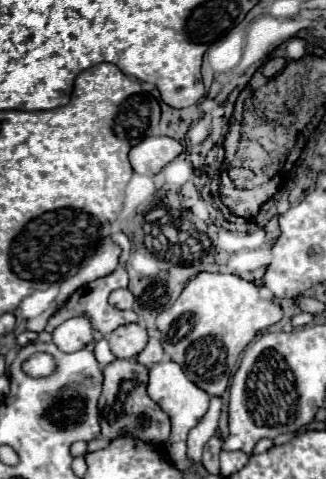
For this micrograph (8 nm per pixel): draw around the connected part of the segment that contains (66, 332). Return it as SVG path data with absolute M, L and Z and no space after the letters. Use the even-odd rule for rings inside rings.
M87 315L71 317L65 323L61 323L53 331L53 343L65 351L65 353L75 353L85 349L93 341L93 327L91 319Z

